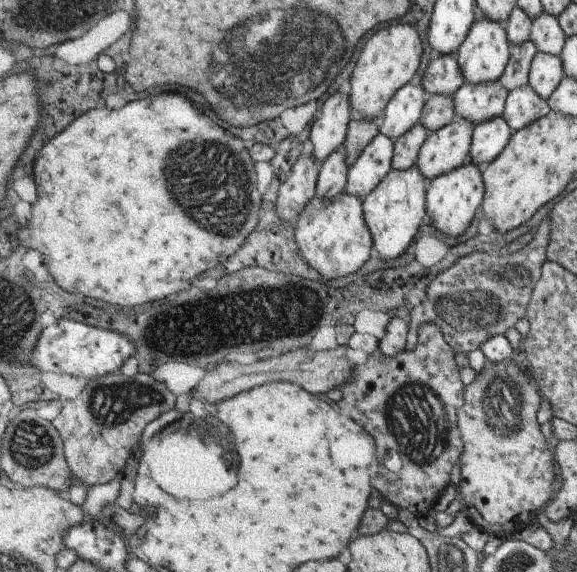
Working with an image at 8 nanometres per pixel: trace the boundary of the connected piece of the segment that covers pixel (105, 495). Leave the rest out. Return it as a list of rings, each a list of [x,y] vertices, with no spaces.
[[[120,479],[112,481],[112,483],[106,483],[102,485],[92,485],[91,489],[88,489],[86,499],[82,504],[82,509],[88,517],[92,517],[93,520],[104,520],[104,511],[106,507],[114,505],[120,497],[120,491],[122,491],[122,483]]]

